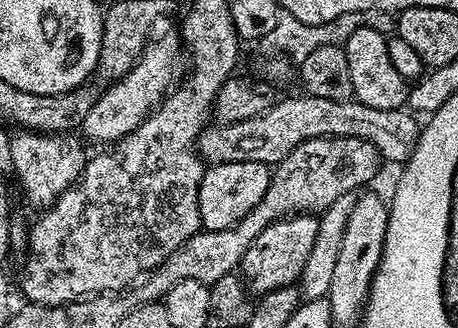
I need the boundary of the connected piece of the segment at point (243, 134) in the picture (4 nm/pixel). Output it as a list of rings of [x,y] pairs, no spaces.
[[[307,95],[277,100],[266,111],[254,115],[251,119],[242,119],[242,123],[209,124],[196,140],[196,152],[200,160],[208,165],[218,163],[262,163],[275,167],[298,143],[306,139],[319,137],[357,137],[374,143],[385,162],[403,163],[414,151],[420,138],[421,122],[416,122],[408,114],[407,108],[382,111],[378,107],[366,107],[366,103],[355,99],[335,101],[318,99]]]

